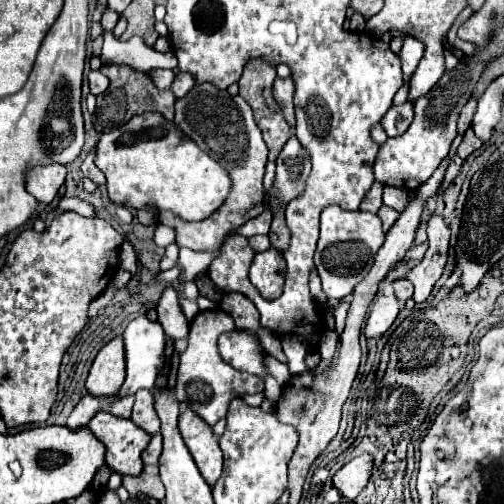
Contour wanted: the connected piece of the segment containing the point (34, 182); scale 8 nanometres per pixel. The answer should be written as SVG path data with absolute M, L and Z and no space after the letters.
M65 165L35 167L27 175L27 191L41 203L51 203L65 181Z

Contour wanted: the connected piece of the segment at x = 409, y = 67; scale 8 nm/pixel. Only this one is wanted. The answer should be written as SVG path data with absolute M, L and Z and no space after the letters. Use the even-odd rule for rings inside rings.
M391 31L391 35L403 37L403 49L401 49L399 57L401 57L401 65L403 65L403 67L401 67L401 69L403 69L403 77L405 77L405 81L409 81L409 77L413 75L417 63L419 63L421 57L423 57L425 45L421 45L421 41L417 41L417 39L411 37L411 35L401 35L399 31Z

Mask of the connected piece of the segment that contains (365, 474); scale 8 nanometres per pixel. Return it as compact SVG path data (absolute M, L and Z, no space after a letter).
M363 453L349 463L345 463L335 475L333 485L343 493L347 499L355 499L367 485L373 469L373 459L369 453Z

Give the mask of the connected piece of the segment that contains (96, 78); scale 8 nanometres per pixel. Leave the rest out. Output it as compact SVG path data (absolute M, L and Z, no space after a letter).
M91 71L89 73L89 87L91 87L93 95L103 93L107 89L107 85L109 85L109 79L101 71Z

